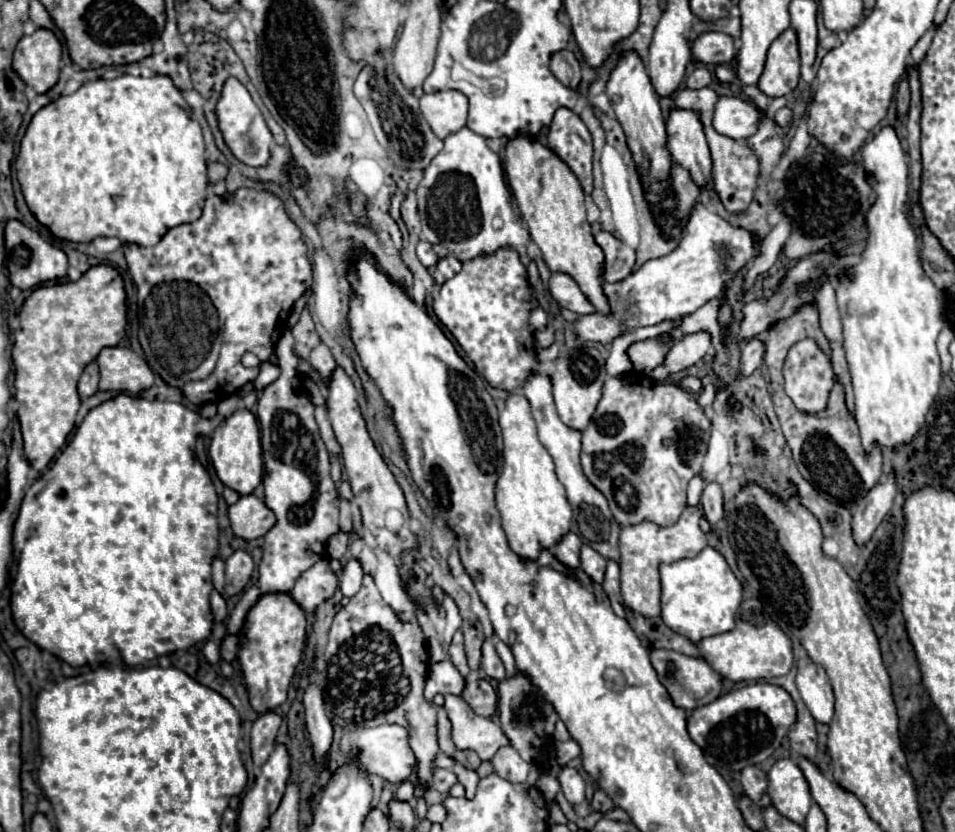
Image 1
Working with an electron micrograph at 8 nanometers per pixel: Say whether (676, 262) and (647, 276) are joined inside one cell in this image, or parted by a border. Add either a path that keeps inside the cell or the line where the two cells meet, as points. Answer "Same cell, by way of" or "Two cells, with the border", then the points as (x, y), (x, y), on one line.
Same cell, by way of (662, 270)

